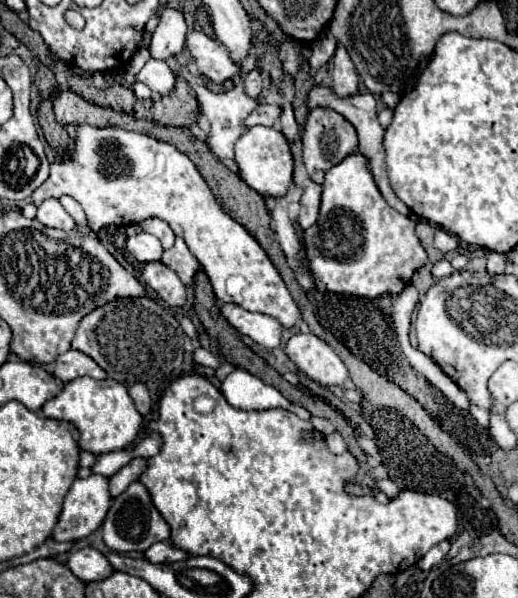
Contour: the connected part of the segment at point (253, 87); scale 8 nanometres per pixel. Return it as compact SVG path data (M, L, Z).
M251 71L243 77L243 87L245 87L245 95L249 99L259 99L261 89L263 89L263 79L259 71Z

